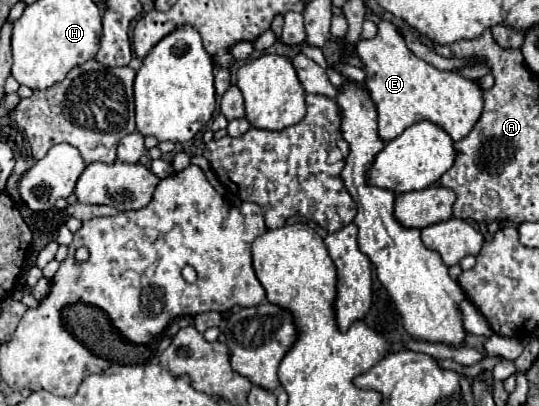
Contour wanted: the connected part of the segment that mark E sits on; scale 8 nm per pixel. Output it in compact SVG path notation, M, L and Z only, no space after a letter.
M379 21L379 33L377 37L365 41L361 39L355 47L357 57L363 61L365 65L365 81L363 87L369 91L369 97L375 101L375 109L379 115L379 137L383 141L391 141L395 137L399 137L409 125L419 123L419 121L431 121L435 125L439 125L445 133L449 133L449 137L453 141L459 141L461 137L467 137L469 131L473 129L473 125L477 123L477 119L481 117L481 109L483 109L483 91L477 83L463 79L461 75L453 73L453 71L439 71L435 67L431 67L429 63L417 59L405 45L403 37L399 35L397 27L391 21Z

